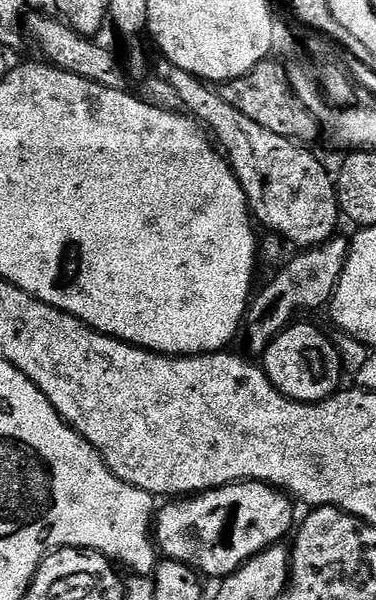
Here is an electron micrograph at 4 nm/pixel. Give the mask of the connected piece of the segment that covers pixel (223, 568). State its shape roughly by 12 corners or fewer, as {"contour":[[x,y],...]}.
{"contour":[[257,480],[172,498],[154,543],[223,578],[293,527]]}

